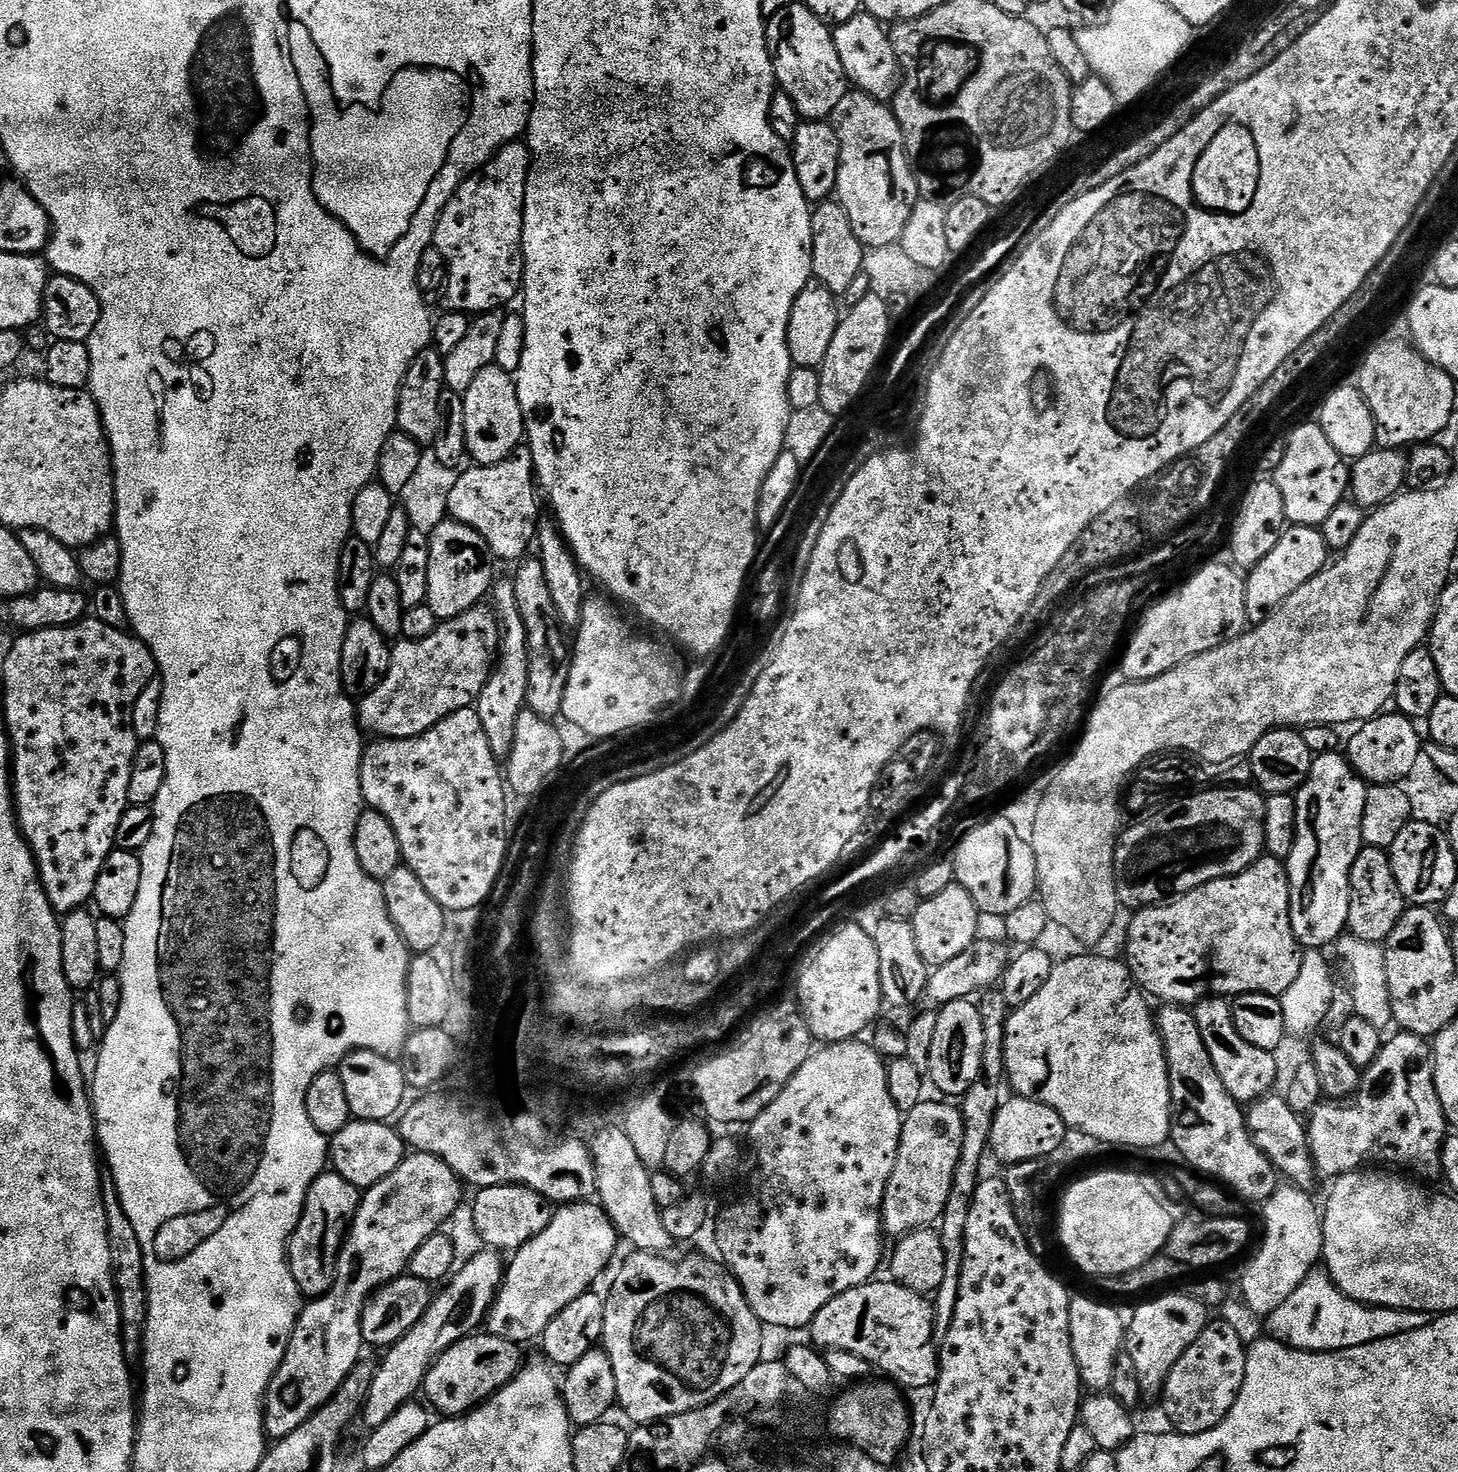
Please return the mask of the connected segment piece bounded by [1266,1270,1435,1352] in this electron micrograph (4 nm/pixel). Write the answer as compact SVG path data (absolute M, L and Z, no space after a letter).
M1324 1270L1309 1272L1305 1280L1276 1310L1267 1317L1268 1328L1275 1339L1290 1348L1303 1352L1337 1352L1410 1330L1421 1329L1435 1320L1431 1312L1402 1311L1399 1308L1384 1308L1366 1305L1350 1299L1336 1287Z

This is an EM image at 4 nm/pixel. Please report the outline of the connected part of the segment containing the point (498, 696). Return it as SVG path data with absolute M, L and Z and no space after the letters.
M497 579L490 593L490 607L500 625L500 650L498 659L482 686L480 696L474 705L482 730L486 730L486 742L498 758L507 758L514 742L514 726L518 726L518 714L526 704L528 689L528 639L522 614L518 610L518 598L514 595L511 579Z

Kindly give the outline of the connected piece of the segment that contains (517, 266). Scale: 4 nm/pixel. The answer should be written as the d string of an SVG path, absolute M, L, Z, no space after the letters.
M527 143L507 144L477 172L460 181L450 202L437 215L434 247L444 259L447 311L465 314L494 312L521 295L524 258L520 254L520 243L530 169L532 152Z

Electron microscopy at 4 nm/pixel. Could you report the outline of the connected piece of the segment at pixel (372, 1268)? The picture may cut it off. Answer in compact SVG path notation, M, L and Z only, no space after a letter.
M413 1151L411 1154L405 1155L404 1161L398 1166L398 1170L394 1170L394 1174L390 1174L386 1178L382 1178L382 1182L378 1182L374 1187L367 1189L360 1197L360 1207L356 1210L356 1215L352 1218L352 1223L348 1225L348 1235L344 1237L344 1244L340 1248L340 1256L336 1259L336 1281L332 1289L325 1296L315 1297L311 1302L303 1305L300 1317L296 1323L296 1328L292 1332L292 1337L288 1343L286 1354L282 1358L282 1362L278 1366L276 1373L272 1375L272 1380L268 1383L266 1393L266 1411L264 1413L264 1431L273 1441L280 1441L292 1431L297 1430L304 1422L310 1419L331 1397L339 1390L340 1384L347 1378L356 1365L362 1360L360 1348L365 1347L362 1338L362 1330L360 1329L360 1319L362 1318L362 1310L369 1296L373 1292L379 1290L383 1284L388 1284L392 1280L405 1275L410 1258L414 1258L414 1254L418 1250L418 1246L422 1246L422 1242L426 1242L431 1236L437 1235L441 1231L443 1224L452 1214L454 1210L462 1203L460 1197L460 1188L462 1189L462 1181L460 1177L454 1174L454 1170L450 1170L450 1166L446 1166L446 1162L442 1162L437 1156L431 1156L425 1152Z

